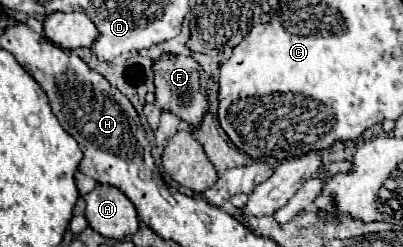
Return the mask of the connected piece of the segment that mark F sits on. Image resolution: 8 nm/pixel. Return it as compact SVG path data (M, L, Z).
M161 54L153 60L155 74L155 106L161 112L171 112L183 120L193 132L201 128L203 116L209 110L209 76L191 56Z

